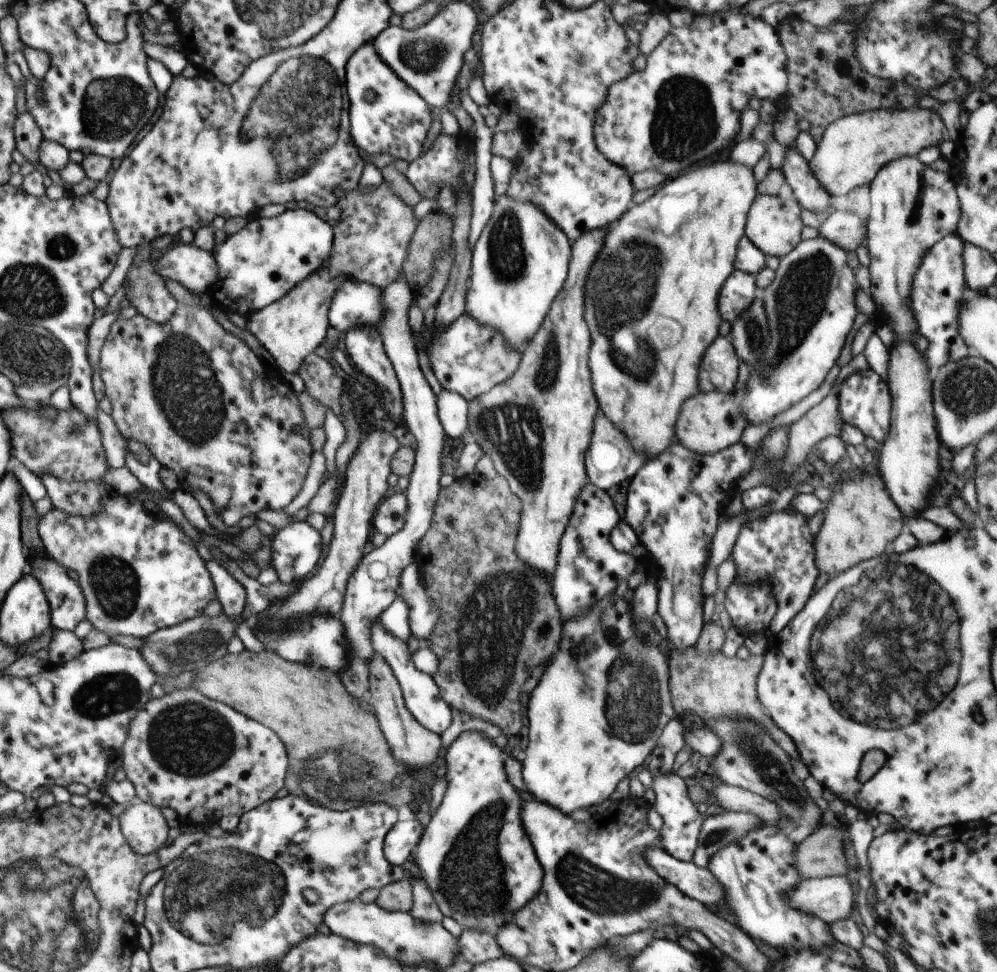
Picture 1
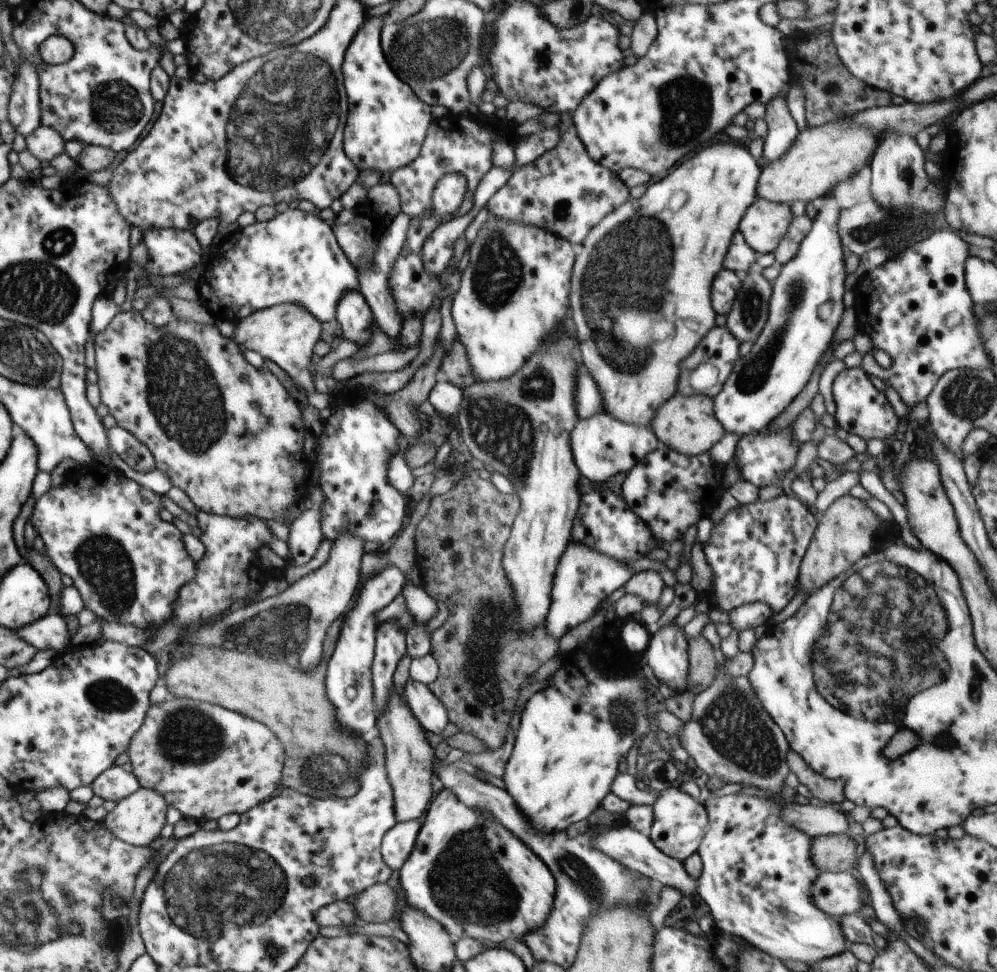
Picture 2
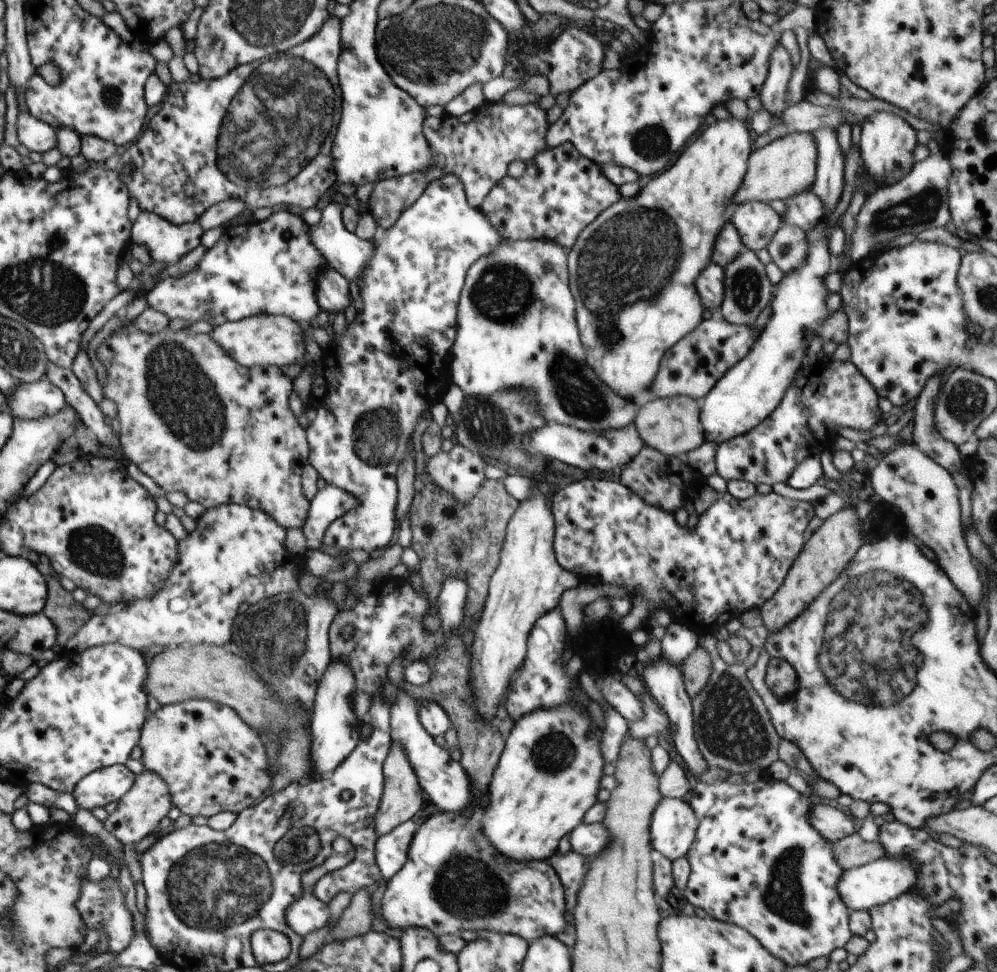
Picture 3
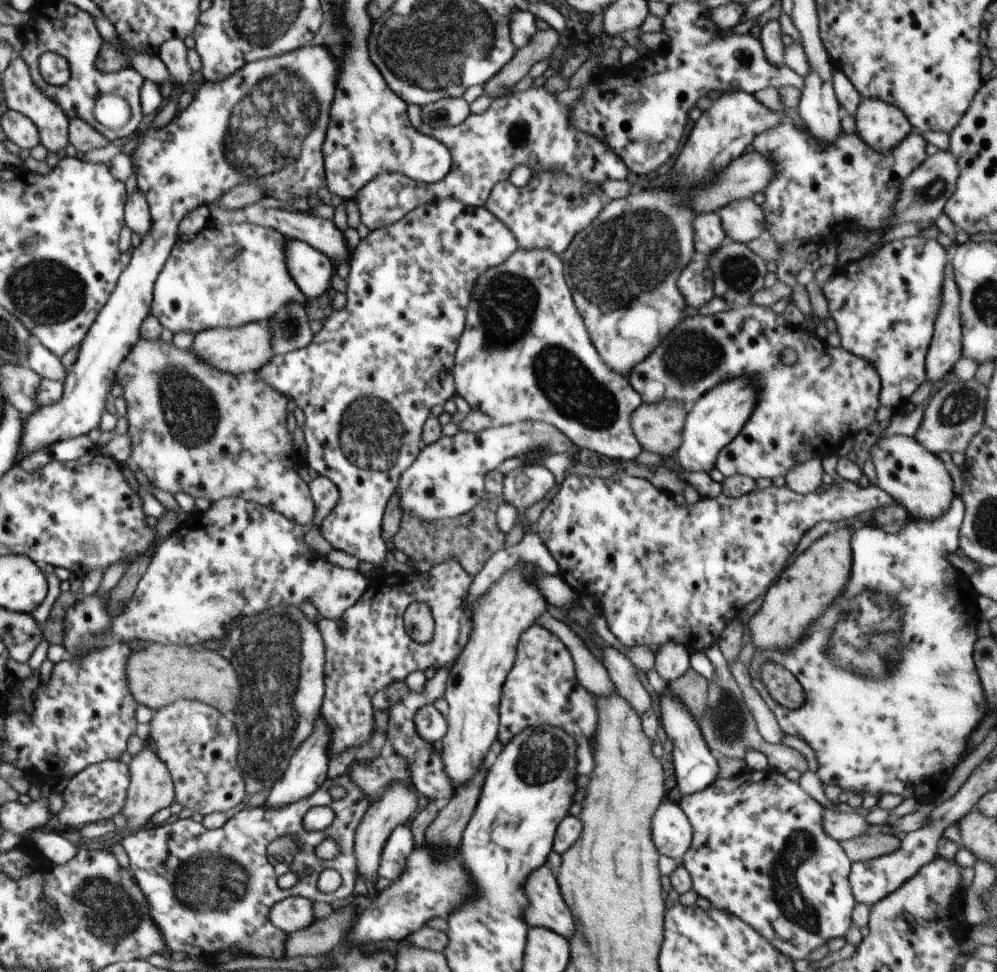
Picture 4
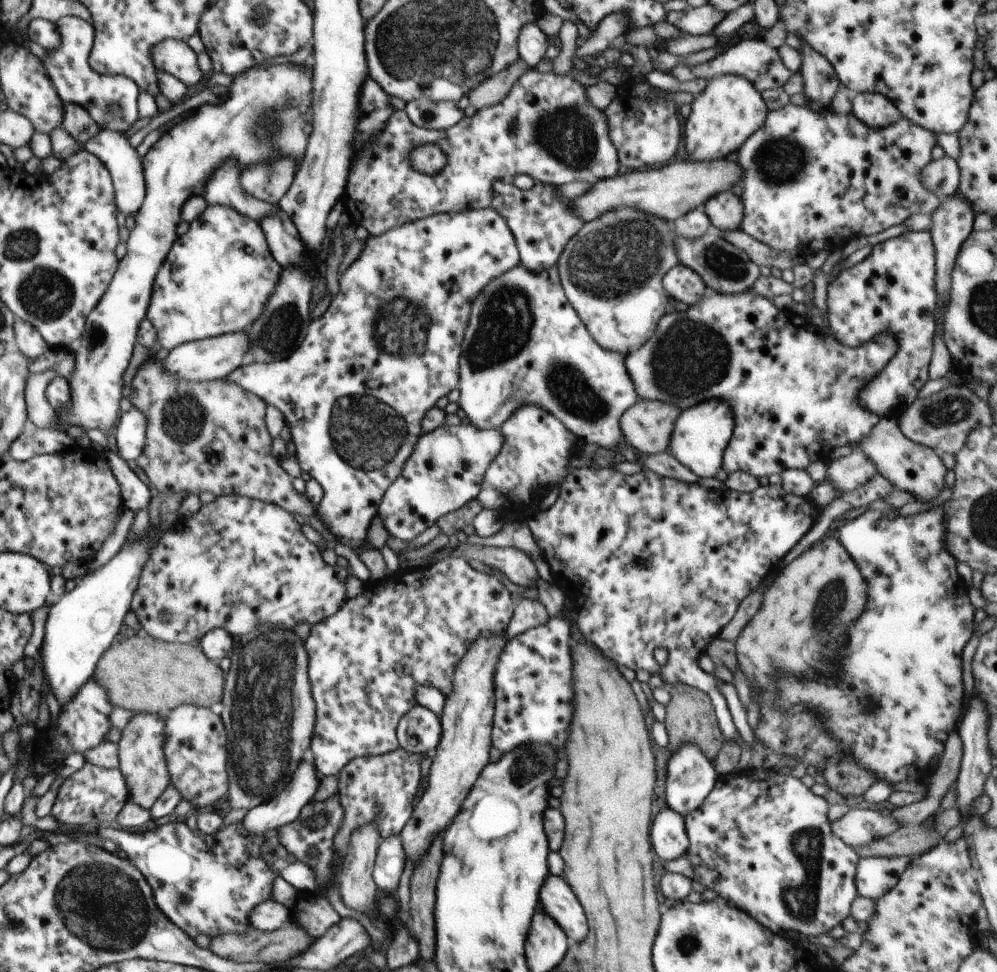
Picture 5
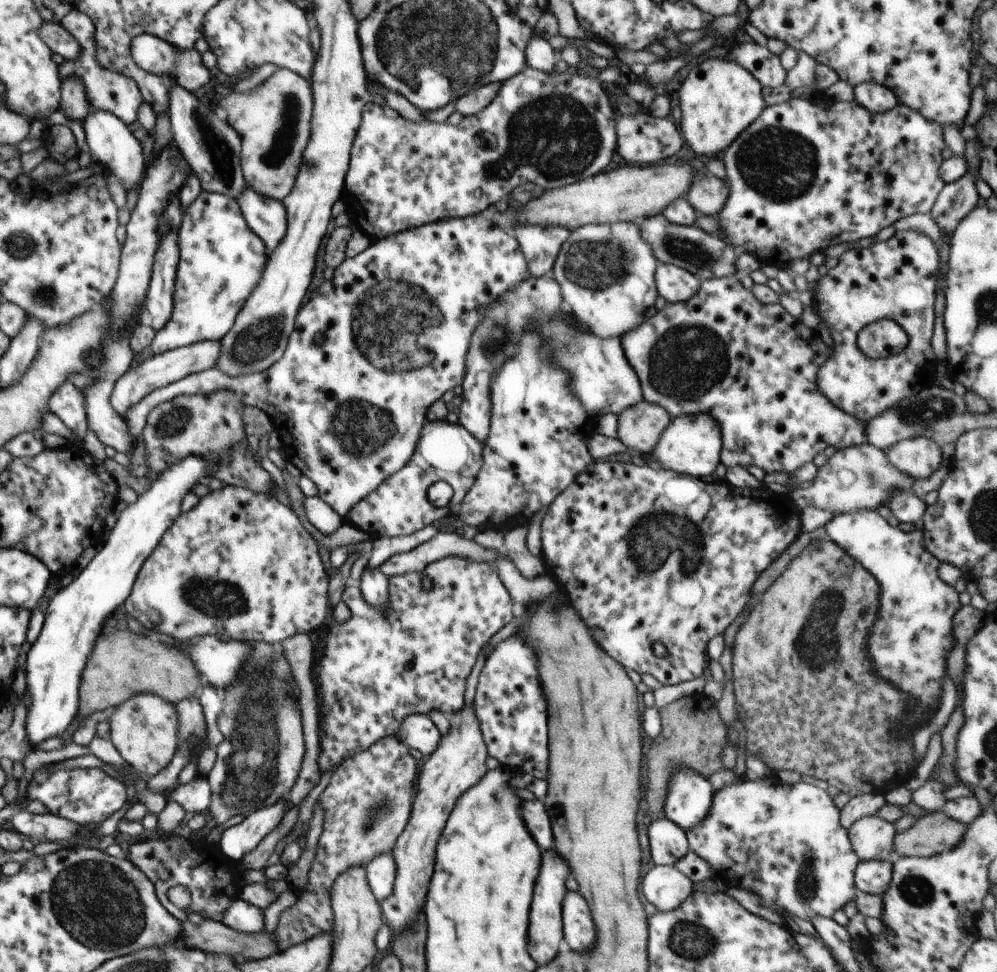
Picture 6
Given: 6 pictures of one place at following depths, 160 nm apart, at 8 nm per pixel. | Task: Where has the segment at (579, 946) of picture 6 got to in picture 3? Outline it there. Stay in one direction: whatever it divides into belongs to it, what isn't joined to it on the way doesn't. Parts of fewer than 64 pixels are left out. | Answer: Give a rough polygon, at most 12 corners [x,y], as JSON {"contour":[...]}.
{"contour":[[480,817],[418,825],[380,910],[392,929],[532,944],[564,930],[545,861],[492,848]]}

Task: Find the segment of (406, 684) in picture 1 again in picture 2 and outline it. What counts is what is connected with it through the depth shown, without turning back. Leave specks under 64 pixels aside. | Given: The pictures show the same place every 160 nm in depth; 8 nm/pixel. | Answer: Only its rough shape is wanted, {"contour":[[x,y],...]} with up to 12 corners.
{"contour":[[410,679],[404,696],[422,729],[438,735],[450,723],[428,685]]}

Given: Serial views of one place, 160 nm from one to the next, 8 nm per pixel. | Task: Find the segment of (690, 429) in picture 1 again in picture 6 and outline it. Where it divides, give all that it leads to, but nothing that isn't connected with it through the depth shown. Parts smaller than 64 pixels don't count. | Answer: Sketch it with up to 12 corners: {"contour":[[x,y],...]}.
{"contour":[[642,400],[618,415],[618,440],[648,455],[671,420]]}

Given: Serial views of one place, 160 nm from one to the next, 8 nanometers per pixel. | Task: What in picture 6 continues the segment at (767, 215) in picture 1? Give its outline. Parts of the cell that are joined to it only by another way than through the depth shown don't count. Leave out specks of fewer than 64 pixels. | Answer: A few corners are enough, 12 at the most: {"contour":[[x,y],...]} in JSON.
{"contour":[[704,169],[686,199],[698,214],[724,208],[726,182]]}

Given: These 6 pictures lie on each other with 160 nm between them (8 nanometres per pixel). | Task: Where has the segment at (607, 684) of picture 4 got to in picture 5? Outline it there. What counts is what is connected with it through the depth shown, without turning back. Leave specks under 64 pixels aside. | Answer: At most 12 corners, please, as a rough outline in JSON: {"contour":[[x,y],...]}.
{"contour":[[516,599],[505,630],[507,641],[548,624],[546,608],[530,599]]}

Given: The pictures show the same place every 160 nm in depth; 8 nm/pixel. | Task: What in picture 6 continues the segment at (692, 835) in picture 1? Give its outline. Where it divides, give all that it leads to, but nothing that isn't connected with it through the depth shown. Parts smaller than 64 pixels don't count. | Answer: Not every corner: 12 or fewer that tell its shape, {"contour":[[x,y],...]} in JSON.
{"contour":[[663,814],[648,836],[656,865],[690,851],[685,830]]}

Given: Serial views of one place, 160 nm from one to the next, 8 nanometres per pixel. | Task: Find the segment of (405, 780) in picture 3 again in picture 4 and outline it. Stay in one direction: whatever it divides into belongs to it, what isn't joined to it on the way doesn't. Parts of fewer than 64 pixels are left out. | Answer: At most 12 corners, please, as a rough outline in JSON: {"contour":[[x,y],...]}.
{"contour":[[392,783],[355,832],[357,869],[374,884],[383,846],[418,808],[413,785]]}

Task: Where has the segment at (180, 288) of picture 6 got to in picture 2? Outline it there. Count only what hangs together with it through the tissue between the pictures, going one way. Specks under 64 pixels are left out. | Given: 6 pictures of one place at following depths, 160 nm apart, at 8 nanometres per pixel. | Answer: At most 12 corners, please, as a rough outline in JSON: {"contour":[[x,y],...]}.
{"contour":[[316,214],[219,238],[196,283],[216,320],[300,304],[336,319],[358,272]]}

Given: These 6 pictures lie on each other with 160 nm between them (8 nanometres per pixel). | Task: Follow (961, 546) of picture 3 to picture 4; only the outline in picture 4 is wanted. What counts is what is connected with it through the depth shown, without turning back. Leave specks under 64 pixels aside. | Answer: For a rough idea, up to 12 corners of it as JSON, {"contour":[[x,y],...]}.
{"contour":[[880,436],[875,485],[912,519],[956,496],[942,460],[914,437]]}

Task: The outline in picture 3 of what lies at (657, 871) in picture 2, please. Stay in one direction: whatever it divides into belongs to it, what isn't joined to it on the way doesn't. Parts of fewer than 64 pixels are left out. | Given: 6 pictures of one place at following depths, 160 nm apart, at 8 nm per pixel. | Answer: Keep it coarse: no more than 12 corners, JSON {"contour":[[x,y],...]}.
{"contour":[[580,824],[572,850],[598,856],[610,844],[604,824]]}

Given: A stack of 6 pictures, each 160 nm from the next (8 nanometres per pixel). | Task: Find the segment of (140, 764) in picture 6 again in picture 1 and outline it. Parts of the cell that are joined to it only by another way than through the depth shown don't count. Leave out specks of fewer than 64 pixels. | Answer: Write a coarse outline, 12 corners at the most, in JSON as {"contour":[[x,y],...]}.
{"contour":[[136,800],[118,816],[136,854],[163,848],[169,827],[158,806]]}

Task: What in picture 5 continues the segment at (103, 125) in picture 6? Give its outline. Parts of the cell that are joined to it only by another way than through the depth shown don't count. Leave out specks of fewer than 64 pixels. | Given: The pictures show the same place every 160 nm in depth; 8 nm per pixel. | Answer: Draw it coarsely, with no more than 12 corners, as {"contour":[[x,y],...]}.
{"contour":[[101,129],[82,148],[110,171],[119,212],[145,199],[142,158],[128,138]]}

